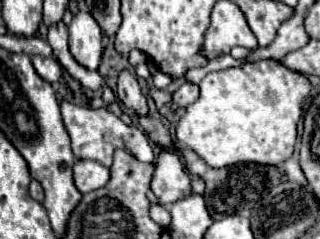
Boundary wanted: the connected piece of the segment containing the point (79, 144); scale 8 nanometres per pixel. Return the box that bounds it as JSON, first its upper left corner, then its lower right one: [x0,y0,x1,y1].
[61,102,155,166]

